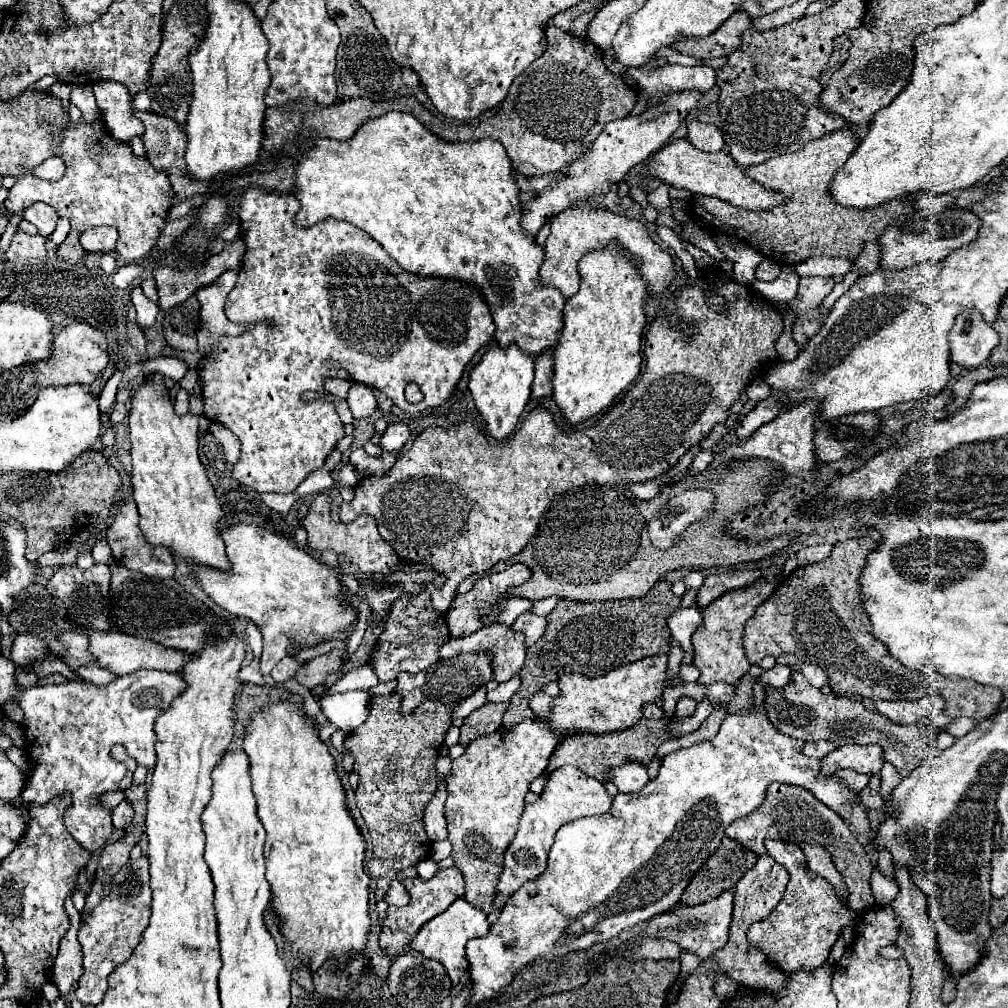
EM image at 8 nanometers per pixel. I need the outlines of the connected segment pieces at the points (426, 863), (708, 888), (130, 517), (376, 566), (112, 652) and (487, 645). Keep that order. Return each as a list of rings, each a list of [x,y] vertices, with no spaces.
[[[423,860],[421,864],[417,864],[417,872],[421,872],[423,874],[421,878],[425,878],[425,880],[429,880],[431,876],[435,876],[437,870],[439,870],[439,864],[435,860]]]
[[[723,838],[721,846],[709,860],[699,868],[699,872],[691,878],[691,884],[685,888],[681,904],[697,906],[707,900],[713,900],[725,890],[735,888],[737,880],[757,862],[751,850],[741,848],[731,838]]]
[[[127,496],[127,502],[119,504],[119,514],[113,518],[109,532],[107,532],[107,542],[113,550],[113,558],[117,560],[117,564],[129,568],[129,570],[137,570],[145,576],[159,576],[159,578],[171,578],[175,574],[175,560],[171,556],[171,552],[163,546],[151,546],[141,528],[139,528],[139,514],[137,514],[137,506],[133,502],[133,496]]]
[[[319,494],[313,504],[311,504],[311,510],[305,518],[305,522],[301,522],[301,526],[307,530],[309,534],[309,548],[317,550],[317,552],[323,552],[327,548],[335,550],[337,554],[345,554],[347,558],[351,558],[351,562],[361,570],[361,572],[367,572],[367,574],[375,574],[375,572],[381,572],[385,568],[393,568],[393,566],[399,566],[399,564],[405,564],[397,554],[395,550],[381,540],[379,532],[377,532],[377,522],[371,518],[371,516],[361,516],[357,518],[355,522],[351,524],[337,524],[333,518],[331,518],[331,508],[329,508],[329,496],[327,494]]]
[[[93,630],[89,632],[89,652],[95,656],[101,668],[107,668],[115,676],[125,676],[141,668],[151,668],[151,670],[165,670],[165,672],[179,672],[183,664],[189,660],[187,652],[181,650],[167,650],[161,644],[155,644],[153,640],[129,636],[123,632],[99,632]]]
[[[491,624],[473,632],[467,638],[451,638],[441,646],[441,658],[453,658],[459,652],[485,652],[491,656],[493,678],[497,682],[511,680],[523,666],[525,644],[523,634],[507,624]]]

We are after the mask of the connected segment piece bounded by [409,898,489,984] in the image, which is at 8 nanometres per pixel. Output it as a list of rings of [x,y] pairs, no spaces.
[[[457,898],[445,912],[437,914],[437,916],[431,918],[429,922],[425,922],[425,924],[419,928],[417,936],[411,940],[409,946],[411,946],[413,950],[421,952],[425,958],[439,960],[439,962],[445,966],[445,970],[447,970],[451,982],[453,982],[453,984],[459,984],[461,976],[467,972],[467,966],[469,966],[469,964],[467,964],[467,958],[465,958],[465,944],[467,944],[467,940],[477,938],[477,936],[485,936],[487,932],[489,932],[487,916],[485,916],[481,910],[477,910],[475,906],[467,904],[463,898]]]

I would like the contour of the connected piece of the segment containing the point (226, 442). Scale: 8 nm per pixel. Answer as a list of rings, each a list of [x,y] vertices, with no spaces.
[[[211,422],[209,426],[209,432],[219,440],[219,444],[223,446],[223,452],[225,452],[225,458],[229,464],[237,464],[239,460],[239,438],[225,426],[221,424],[215,424]]]

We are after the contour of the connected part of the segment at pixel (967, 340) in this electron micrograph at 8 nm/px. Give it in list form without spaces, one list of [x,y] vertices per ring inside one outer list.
[[[967,310],[957,318],[949,340],[951,364],[963,366],[967,370],[979,368],[983,362],[987,362],[991,350],[999,344],[993,326],[983,324],[981,314],[975,310]]]

